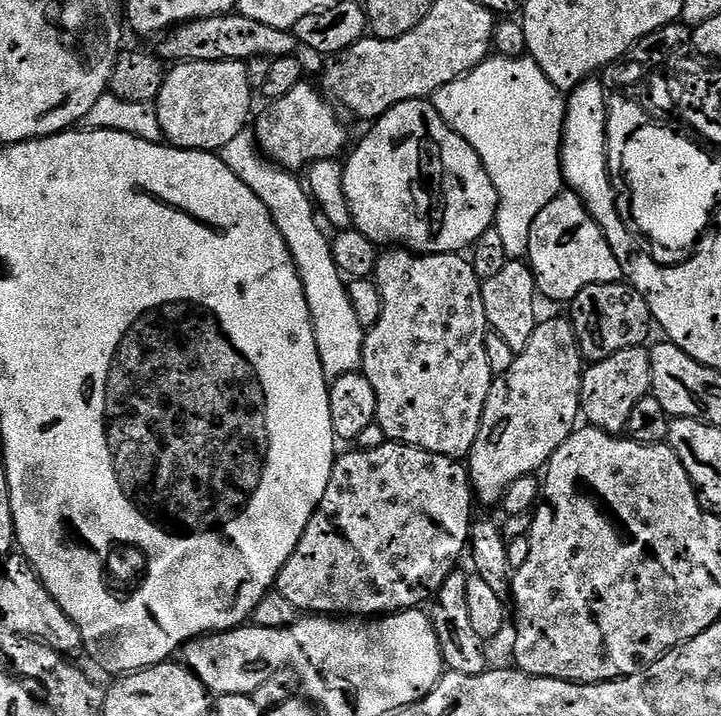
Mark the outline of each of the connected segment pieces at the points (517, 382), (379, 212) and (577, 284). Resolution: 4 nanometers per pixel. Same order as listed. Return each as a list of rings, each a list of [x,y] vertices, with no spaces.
[[[560,316],[553,320],[541,319],[526,350],[517,352],[510,370],[497,375],[490,386],[478,438],[466,457],[466,467],[477,501],[489,500],[490,503],[499,505],[510,482],[518,482],[518,478],[539,473],[558,450],[558,446],[562,446],[562,442],[566,442],[566,438],[570,438],[570,434],[576,431],[582,416],[580,391],[585,367],[586,361],[580,355],[578,338],[571,319],[564,317],[563,320]]]
[[[431,99],[402,102],[369,128],[360,145],[343,161],[344,189],[355,231],[366,234],[377,246],[403,246],[417,254],[460,254],[495,225],[500,199],[482,158],[444,121]]]
[[[561,190],[558,195],[534,218],[534,226],[530,230],[530,246],[526,263],[536,275],[536,290],[541,297],[548,300],[564,300],[571,302],[586,286],[595,284],[618,284],[624,280],[622,266],[618,266],[618,258],[614,258],[614,250],[606,238],[606,234],[598,226],[595,218],[588,213],[588,208],[582,202],[578,193],[571,190]]]

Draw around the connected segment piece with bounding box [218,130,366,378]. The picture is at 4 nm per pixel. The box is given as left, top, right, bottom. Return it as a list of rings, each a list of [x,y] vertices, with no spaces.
[[[245,130],[232,141],[226,142],[218,155],[226,162],[226,166],[230,166],[230,170],[234,170],[234,174],[238,174],[238,178],[242,178],[242,182],[246,182],[246,186],[250,186],[250,190],[254,190],[254,194],[258,194],[258,198],[262,198],[280,233],[286,238],[292,260],[302,278],[306,302],[310,306],[318,358],[322,358],[324,375],[335,378],[357,371],[364,363],[366,330],[358,322],[354,306],[350,306],[348,284],[334,262],[332,240],[320,229],[320,224],[316,221],[316,208],[312,205],[307,190],[300,185],[300,180],[296,177],[299,175],[273,164],[267,156],[261,154],[255,131],[252,130]]]

